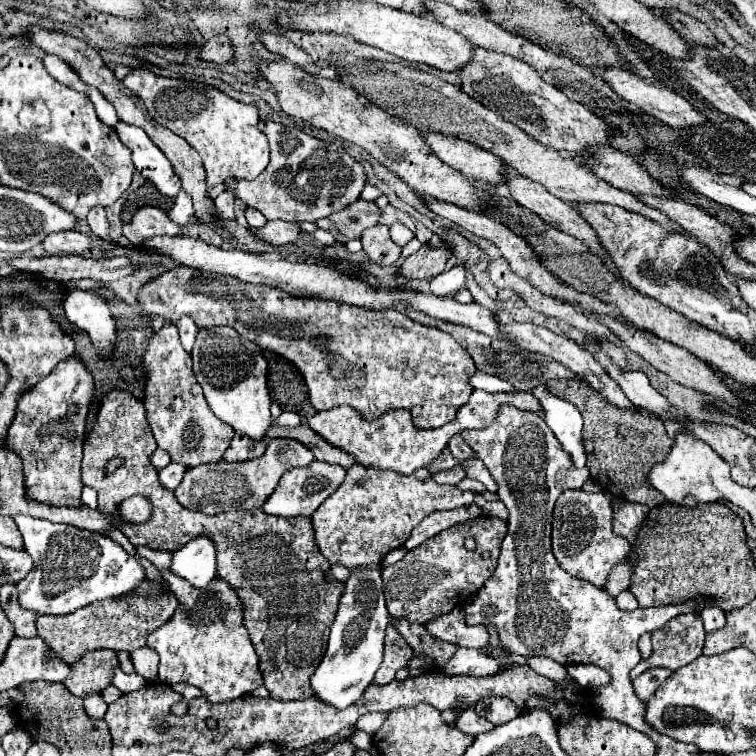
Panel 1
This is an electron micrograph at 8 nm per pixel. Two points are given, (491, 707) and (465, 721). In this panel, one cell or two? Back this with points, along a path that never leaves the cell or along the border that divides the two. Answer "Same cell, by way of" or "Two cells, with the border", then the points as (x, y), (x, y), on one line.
Two cells, with the border (473, 707), (474, 712), (477, 713), (479, 717), (483, 717), (484, 720), (490, 721), (493, 725), (496, 726)

